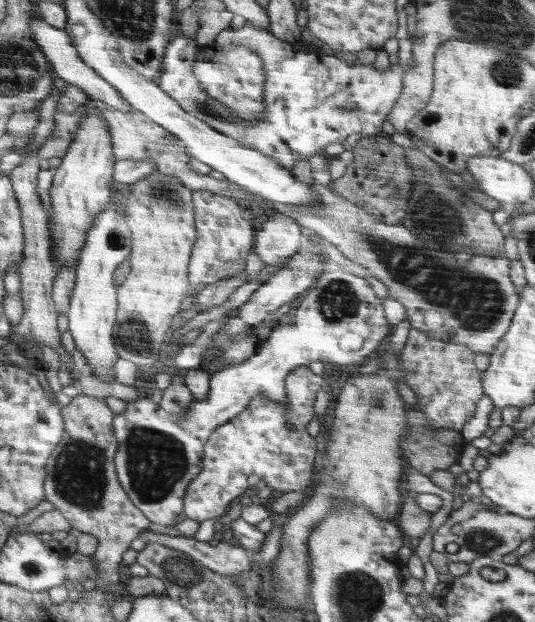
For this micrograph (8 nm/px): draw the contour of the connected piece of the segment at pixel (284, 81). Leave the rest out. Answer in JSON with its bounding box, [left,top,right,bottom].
[158,24,404,169]

